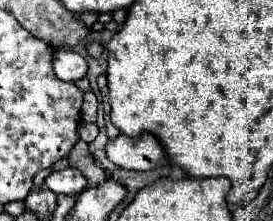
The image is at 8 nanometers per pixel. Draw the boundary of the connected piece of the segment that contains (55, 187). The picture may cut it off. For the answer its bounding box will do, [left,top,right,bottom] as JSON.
[46,167,88,195]

